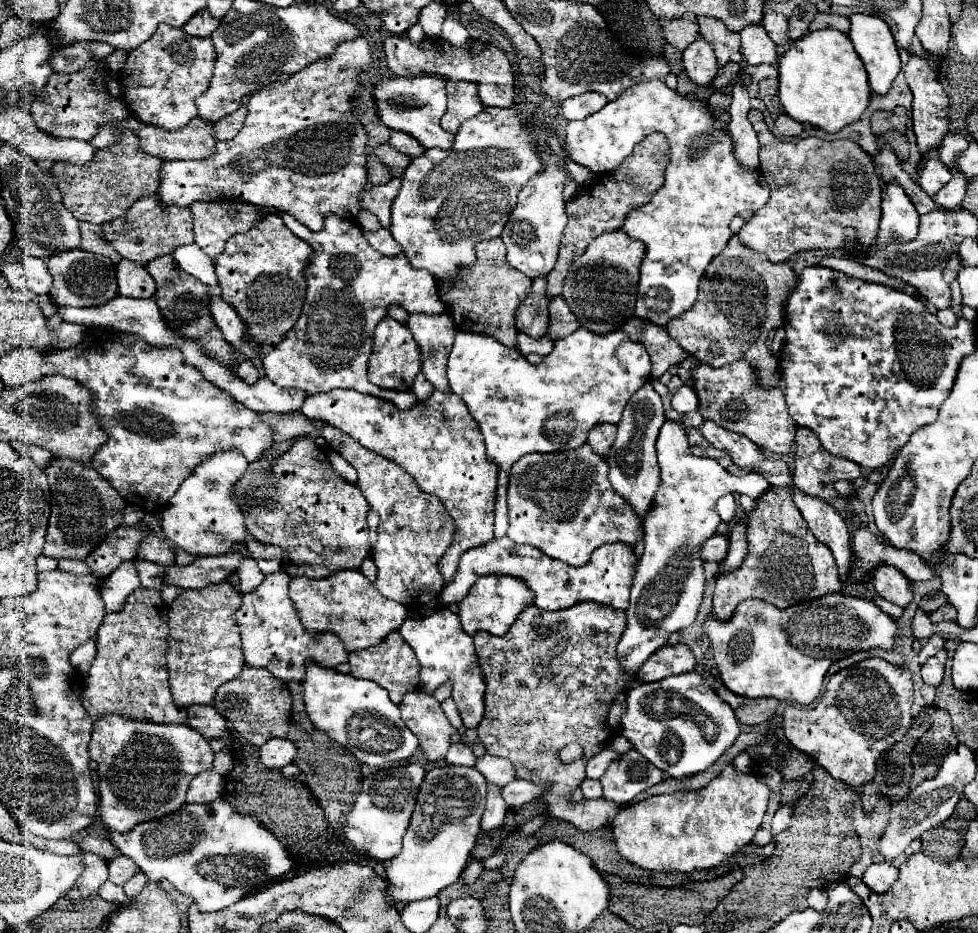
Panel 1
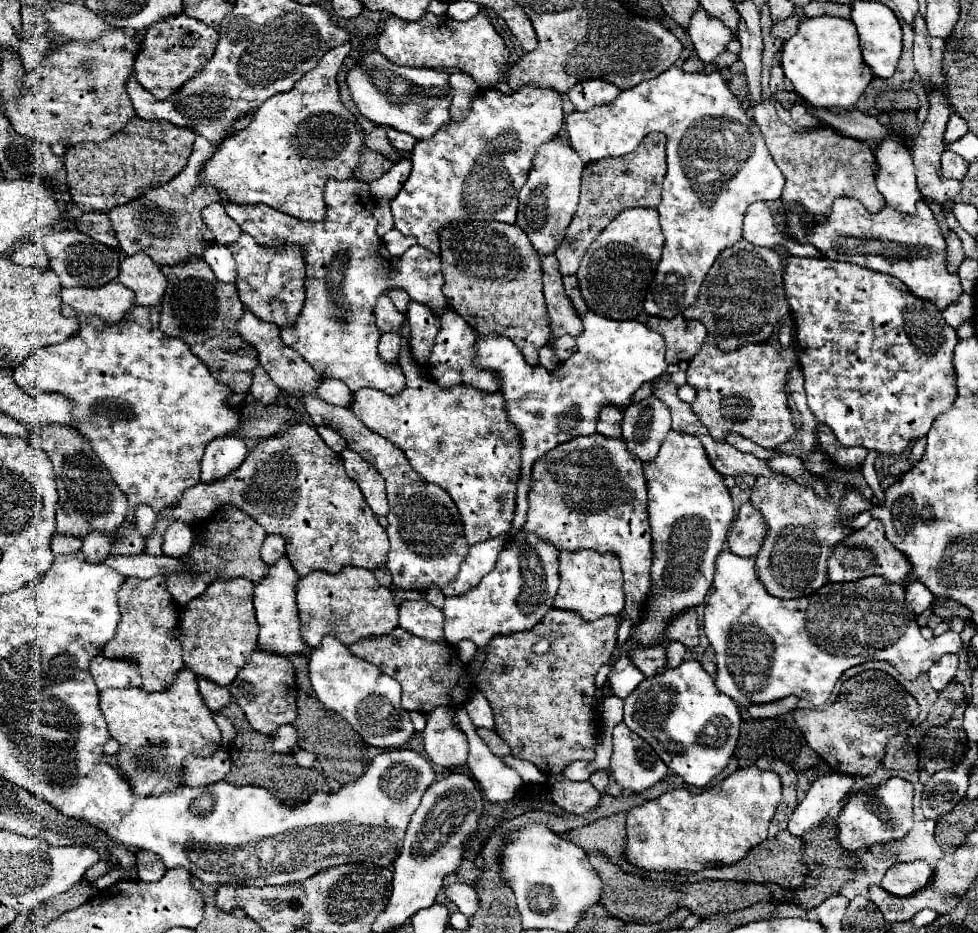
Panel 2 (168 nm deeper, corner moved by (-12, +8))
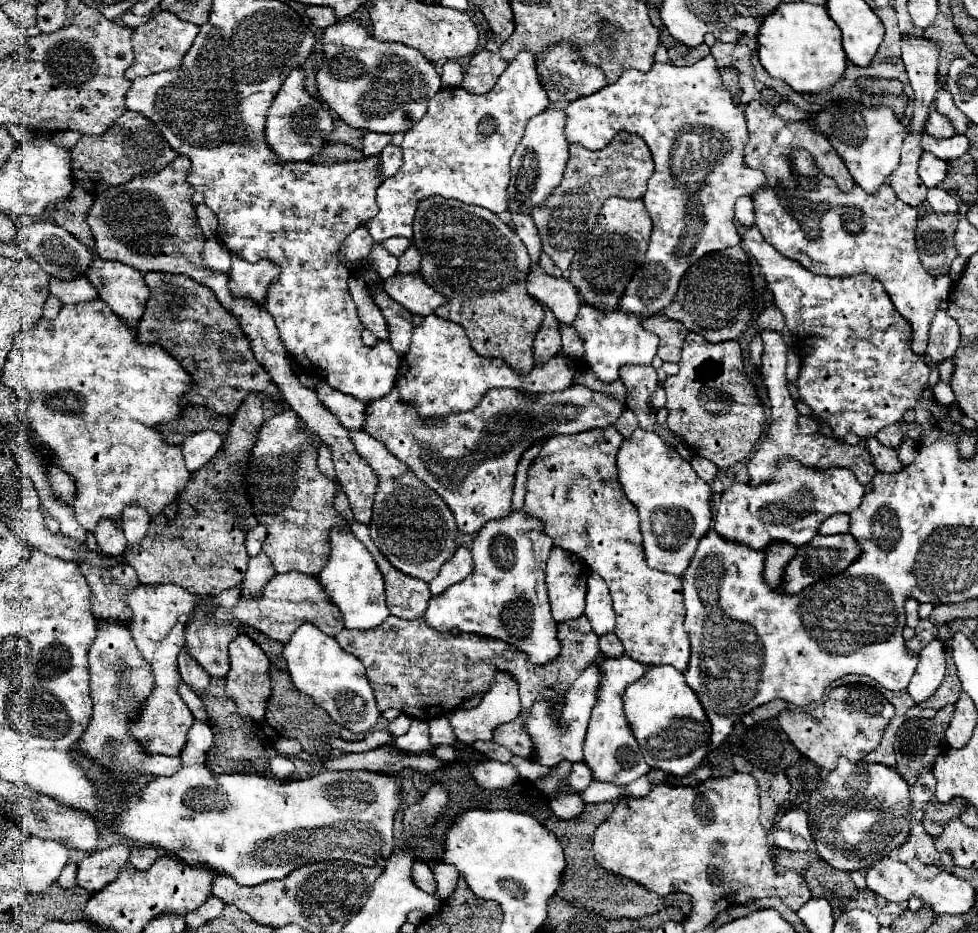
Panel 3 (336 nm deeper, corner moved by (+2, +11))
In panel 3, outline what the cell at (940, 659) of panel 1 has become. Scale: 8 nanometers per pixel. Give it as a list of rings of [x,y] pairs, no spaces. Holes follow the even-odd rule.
[[[936,638],[926,648],[922,648],[916,674],[912,676],[910,686],[908,686],[908,694],[916,702],[928,700],[936,692],[936,688],[942,684],[944,670],[946,670],[944,644],[942,640]]]

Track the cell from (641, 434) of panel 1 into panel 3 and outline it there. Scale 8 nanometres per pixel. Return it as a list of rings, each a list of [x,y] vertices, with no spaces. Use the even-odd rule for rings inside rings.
[[[626,408],[626,410],[622,412],[622,416],[614,422],[614,426],[618,428],[618,432],[620,432],[624,438],[630,438],[632,432],[638,428],[638,420],[636,420],[634,412],[630,412],[630,408]]]

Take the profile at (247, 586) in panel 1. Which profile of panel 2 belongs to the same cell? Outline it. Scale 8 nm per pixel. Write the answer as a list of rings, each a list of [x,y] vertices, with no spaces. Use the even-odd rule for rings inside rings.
[[[172,523],[164,535],[164,555],[182,557],[192,547],[192,529],[186,523]]]

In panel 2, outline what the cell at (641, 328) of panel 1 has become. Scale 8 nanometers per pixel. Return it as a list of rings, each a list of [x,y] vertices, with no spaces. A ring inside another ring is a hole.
[[[682,315],[674,319],[650,317],[648,329],[666,339],[666,363],[690,361],[700,351],[706,337],[706,329],[700,321],[686,321]]]

